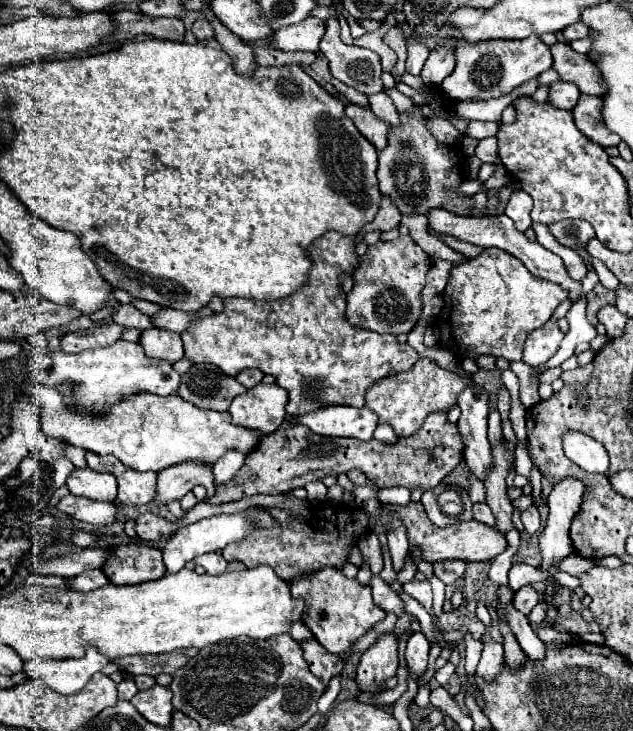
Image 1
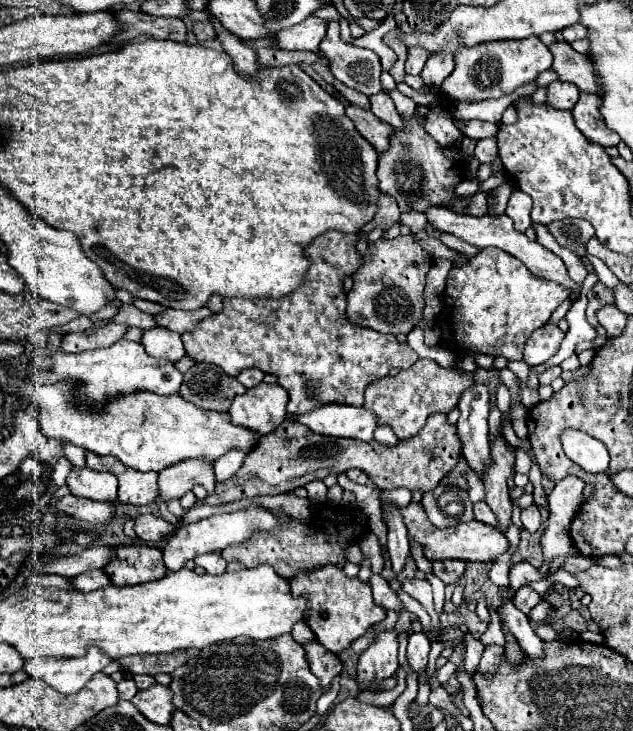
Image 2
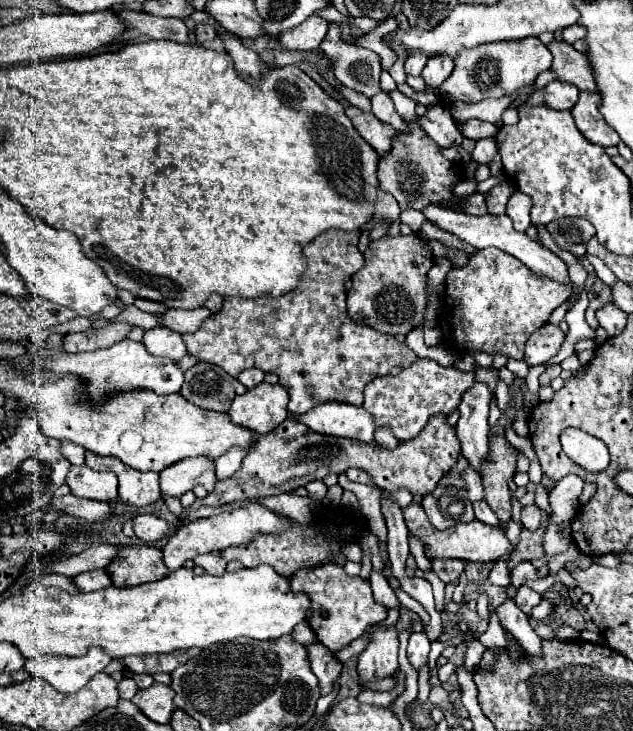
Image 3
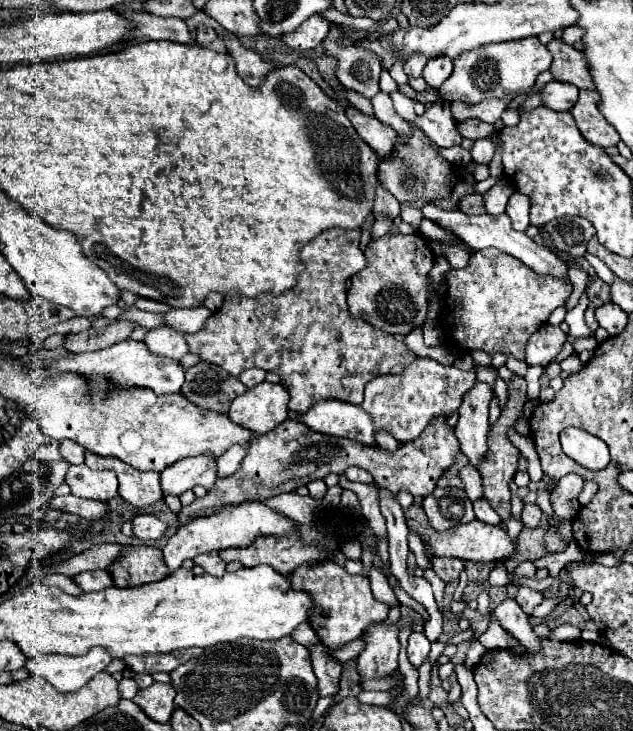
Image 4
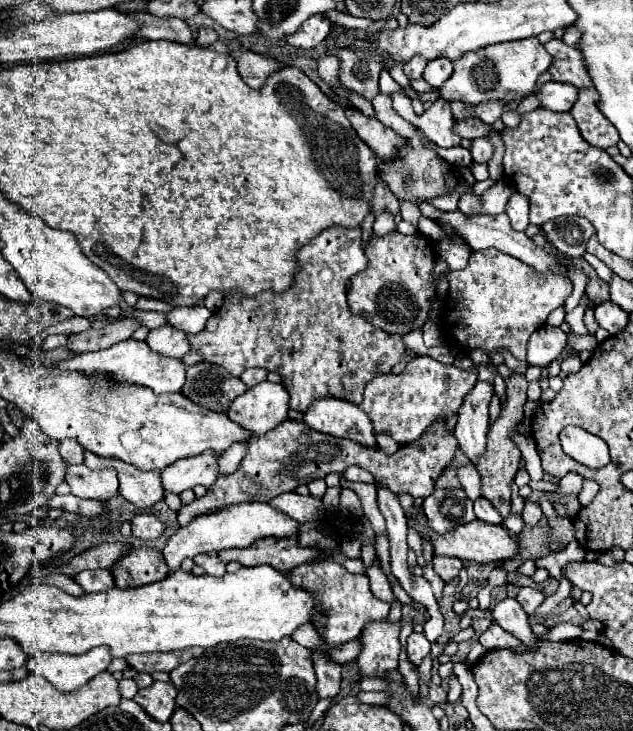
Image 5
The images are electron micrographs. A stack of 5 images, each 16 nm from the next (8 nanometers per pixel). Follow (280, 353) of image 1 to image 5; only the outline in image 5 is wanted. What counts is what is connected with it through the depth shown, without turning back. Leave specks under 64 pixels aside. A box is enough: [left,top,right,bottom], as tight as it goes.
[187,226,406,412]

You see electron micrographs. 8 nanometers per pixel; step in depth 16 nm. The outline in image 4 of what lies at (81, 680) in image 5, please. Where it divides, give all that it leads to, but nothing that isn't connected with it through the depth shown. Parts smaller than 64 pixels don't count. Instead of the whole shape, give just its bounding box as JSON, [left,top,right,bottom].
[26,648,110,694]

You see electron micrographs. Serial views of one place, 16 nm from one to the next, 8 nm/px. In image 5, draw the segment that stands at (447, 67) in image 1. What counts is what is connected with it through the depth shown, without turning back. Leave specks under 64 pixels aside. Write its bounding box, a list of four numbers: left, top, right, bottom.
[422,58,452,90]

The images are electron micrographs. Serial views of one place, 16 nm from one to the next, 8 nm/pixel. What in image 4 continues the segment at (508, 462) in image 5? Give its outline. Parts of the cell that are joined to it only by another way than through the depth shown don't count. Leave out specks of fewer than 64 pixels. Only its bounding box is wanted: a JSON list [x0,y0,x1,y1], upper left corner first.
[480,376,526,524]

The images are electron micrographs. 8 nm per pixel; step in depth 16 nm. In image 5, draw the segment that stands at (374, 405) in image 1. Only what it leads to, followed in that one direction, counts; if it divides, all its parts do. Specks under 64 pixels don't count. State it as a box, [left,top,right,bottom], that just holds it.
[360,356,476,444]

